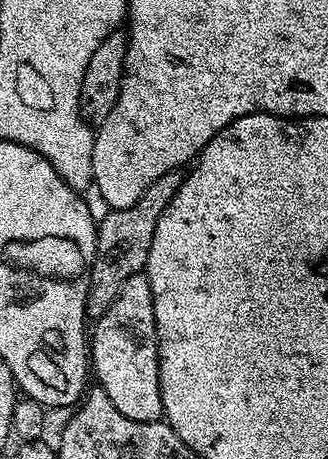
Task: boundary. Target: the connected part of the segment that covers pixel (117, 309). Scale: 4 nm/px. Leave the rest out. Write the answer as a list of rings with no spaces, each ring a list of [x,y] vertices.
[[[146,274],[133,275],[124,281],[116,301],[108,305],[108,313],[104,313],[92,327],[88,339],[88,359],[92,364],[92,375],[97,386],[108,393],[112,405],[124,413],[124,417],[132,417],[132,421],[157,423],[163,418],[162,398],[160,397],[160,373],[158,372],[158,338],[156,337],[156,321],[152,305],[152,289],[148,285]]]

